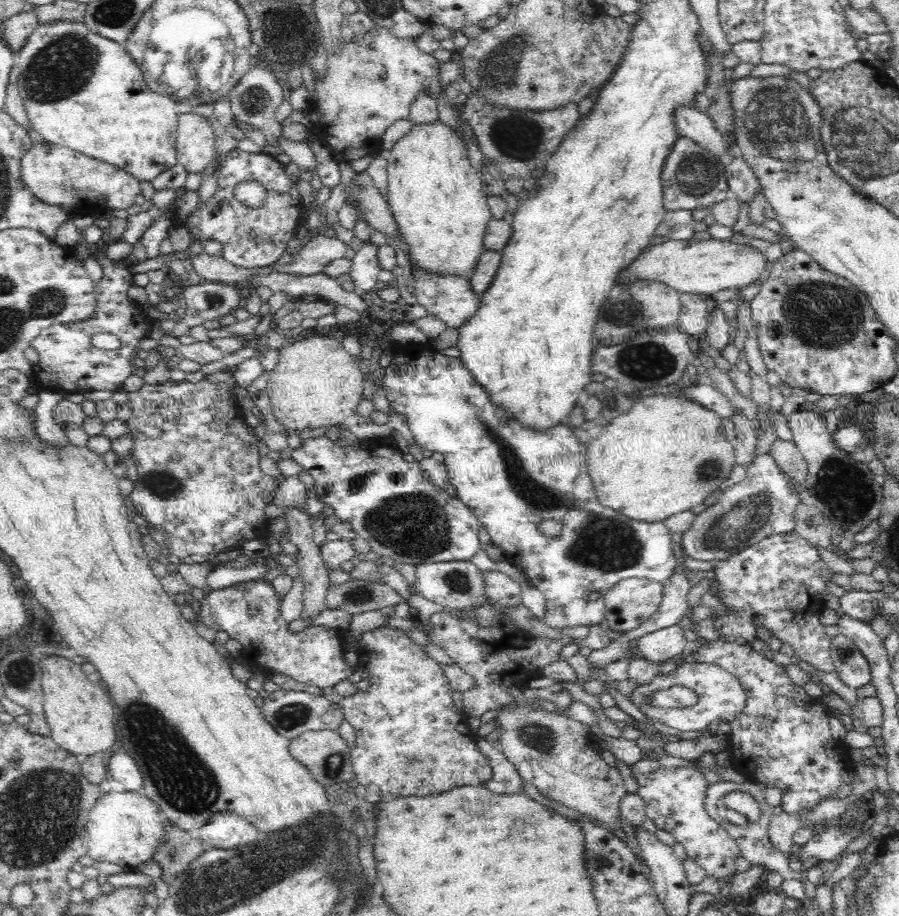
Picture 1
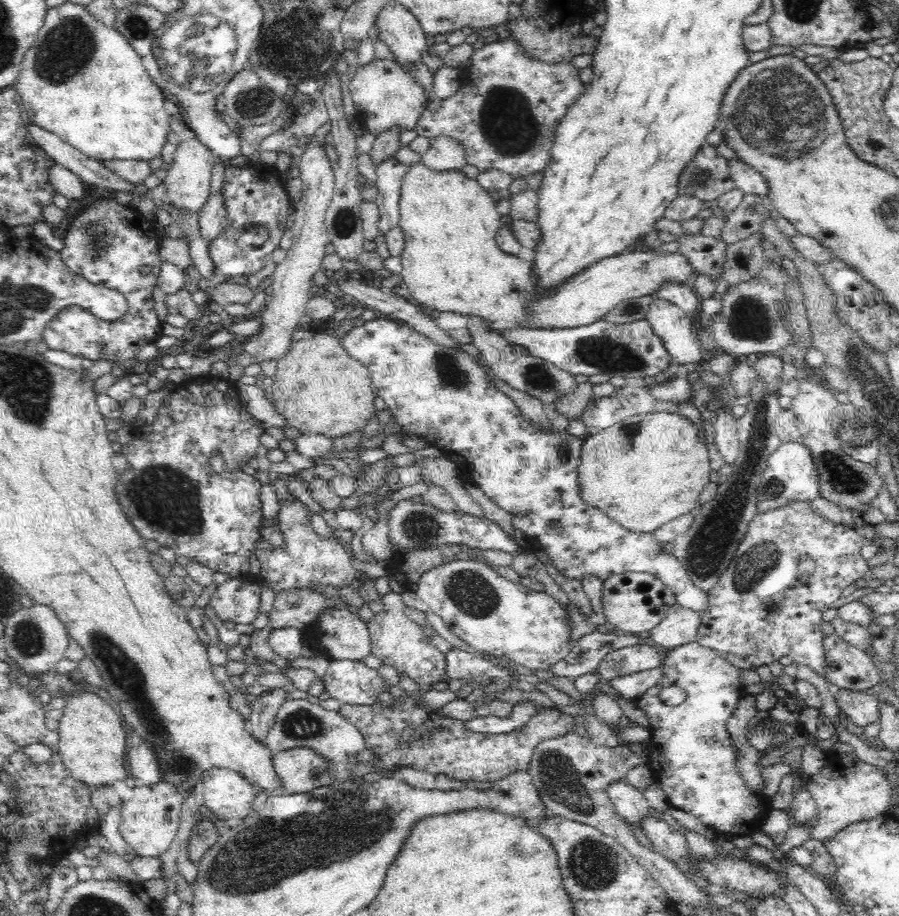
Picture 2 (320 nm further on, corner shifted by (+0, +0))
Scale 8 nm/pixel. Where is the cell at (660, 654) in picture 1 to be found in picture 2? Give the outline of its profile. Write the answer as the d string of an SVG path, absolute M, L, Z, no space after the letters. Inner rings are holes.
M676 603L668 608L666 616L648 632L646 639L653 646L664 651L676 649L695 642L701 625L699 612Z

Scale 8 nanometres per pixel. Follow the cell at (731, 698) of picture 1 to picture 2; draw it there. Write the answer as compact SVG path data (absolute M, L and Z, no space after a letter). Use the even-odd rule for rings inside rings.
M696 642L667 650L662 666L662 681L636 701L650 723L648 766L654 781L662 785L670 806L690 812L716 835L752 834L761 828L773 806L769 798L754 795L746 786L736 767L736 745L726 729L745 693L739 670L715 650ZM671 686L682 688L687 695L677 707L667 707L659 698L663 688Z

